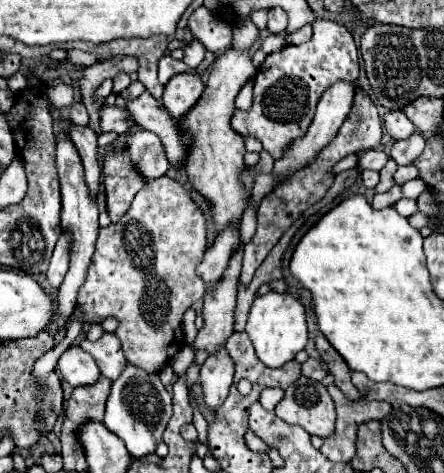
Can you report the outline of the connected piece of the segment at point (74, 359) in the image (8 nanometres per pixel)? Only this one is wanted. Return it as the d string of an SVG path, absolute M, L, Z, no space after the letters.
M72 345L58 361L58 373L72 385L84 387L94 385L100 379L100 369L90 353L86 353L80 345Z

